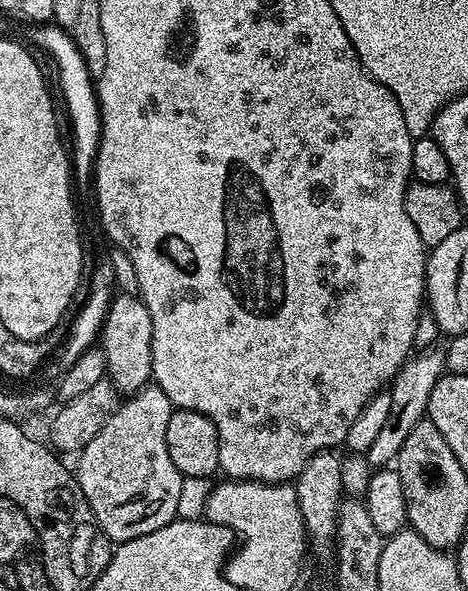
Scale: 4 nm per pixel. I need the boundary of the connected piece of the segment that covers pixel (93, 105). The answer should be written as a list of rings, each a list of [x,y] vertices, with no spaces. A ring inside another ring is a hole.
[[[43,24],[38,27],[35,42],[43,50],[51,53],[55,66],[59,69],[59,82],[63,85],[63,98],[67,101],[67,114],[71,117],[71,126],[75,129],[75,150],[73,146],[73,178],[76,183],[90,183],[93,178],[93,163],[99,149],[99,100],[91,73],[81,60],[70,33],[60,30],[54,24]]]

